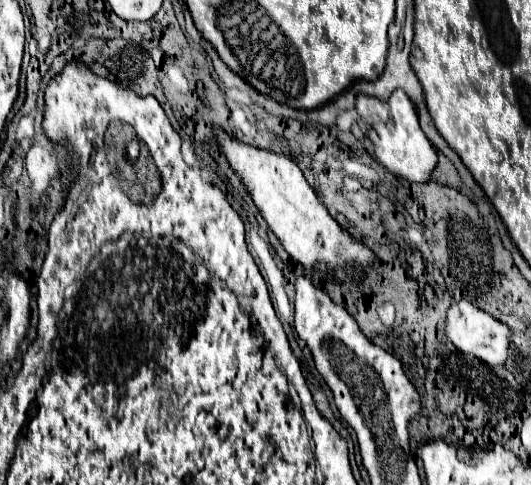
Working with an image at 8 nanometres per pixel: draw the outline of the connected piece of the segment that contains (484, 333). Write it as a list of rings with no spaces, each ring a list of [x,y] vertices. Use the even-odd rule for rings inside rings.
[[[456,301],[448,309],[448,313],[446,313],[446,335],[460,351],[464,351],[468,355],[476,355],[478,359],[482,359],[484,363],[494,365],[494,367],[506,365],[506,361],[508,361],[506,349],[514,349],[512,331],[504,323],[500,323],[498,319],[494,319],[492,315],[474,307],[468,301]]]

